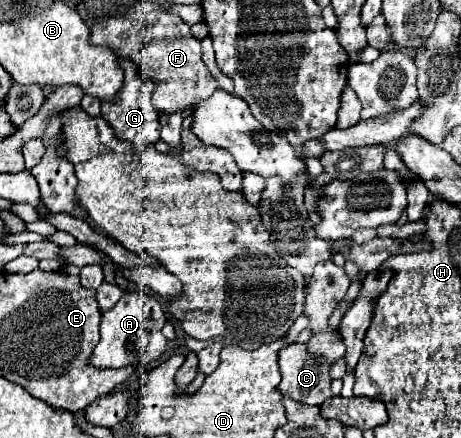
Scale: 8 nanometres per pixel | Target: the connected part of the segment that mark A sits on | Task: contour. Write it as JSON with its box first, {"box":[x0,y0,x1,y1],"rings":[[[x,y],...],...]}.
{"box":[91,290,167,368],"rings":[[[127,290],[121,300],[103,314],[101,340],[93,350],[91,364],[97,368],[121,368],[127,364],[137,364],[137,368],[143,368],[145,364],[157,360],[167,346],[167,338],[161,334],[165,320],[165,312],[155,296]]]}

